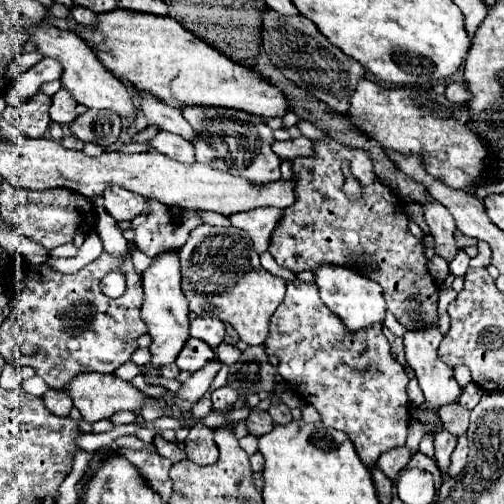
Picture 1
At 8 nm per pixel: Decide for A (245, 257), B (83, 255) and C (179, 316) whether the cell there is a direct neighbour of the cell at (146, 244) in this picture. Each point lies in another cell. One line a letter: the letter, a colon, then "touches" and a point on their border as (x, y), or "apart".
A: touches (188, 236)
B: apart
C: touches (165, 252)

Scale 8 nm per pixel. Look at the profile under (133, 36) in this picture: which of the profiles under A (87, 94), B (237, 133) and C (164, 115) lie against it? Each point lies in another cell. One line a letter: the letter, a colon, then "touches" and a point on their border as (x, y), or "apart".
A: touches (96, 56)
B: touches (224, 107)
C: touches (159, 98)

